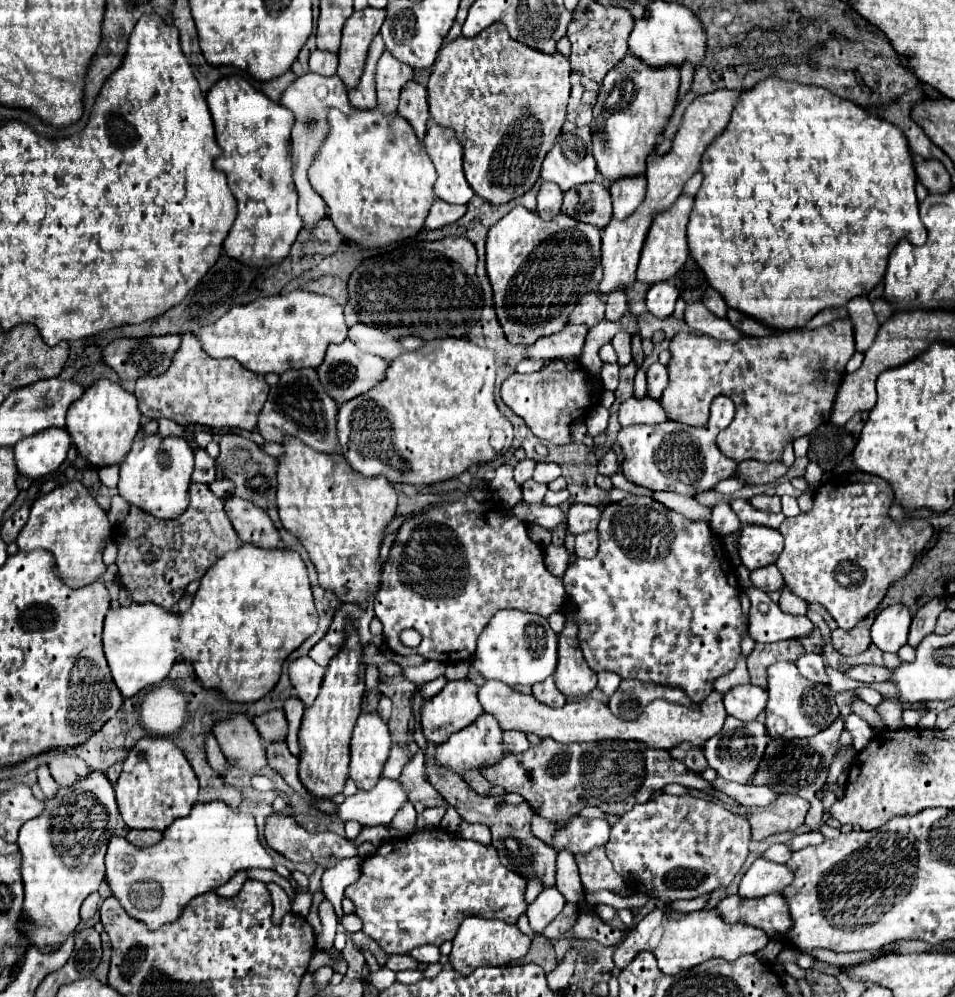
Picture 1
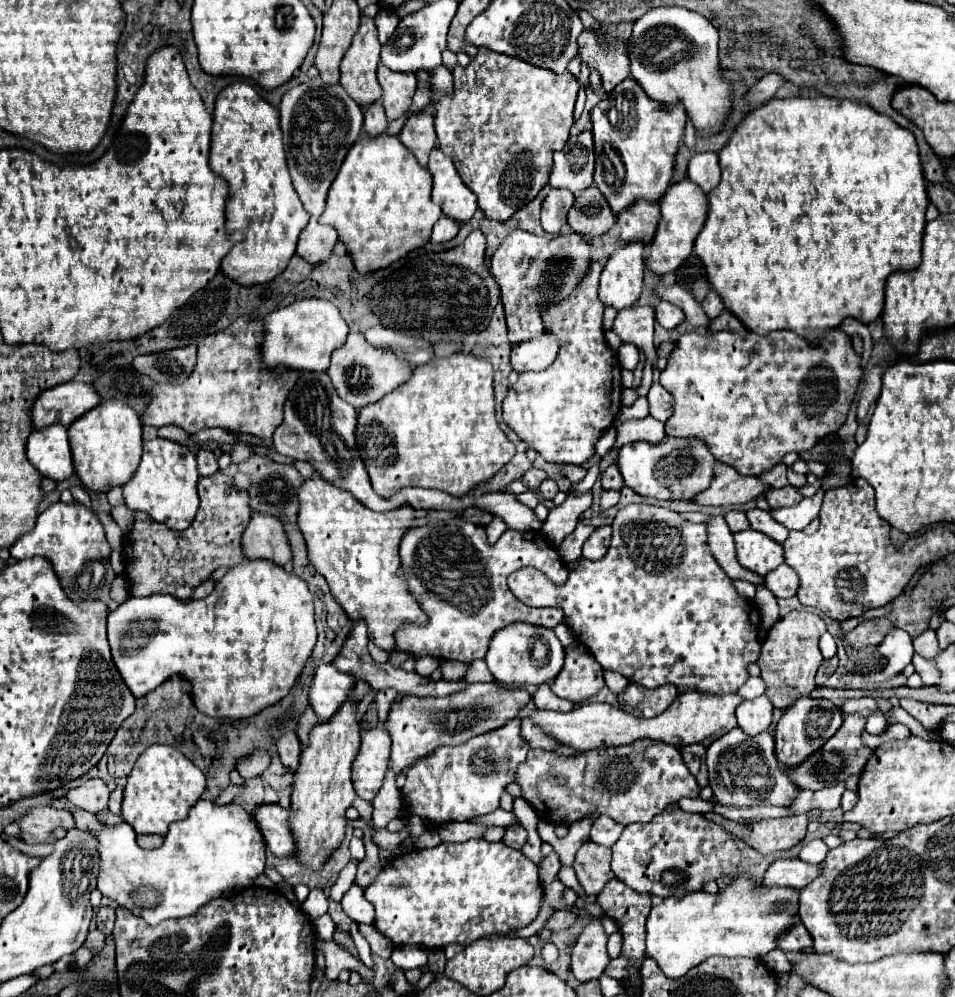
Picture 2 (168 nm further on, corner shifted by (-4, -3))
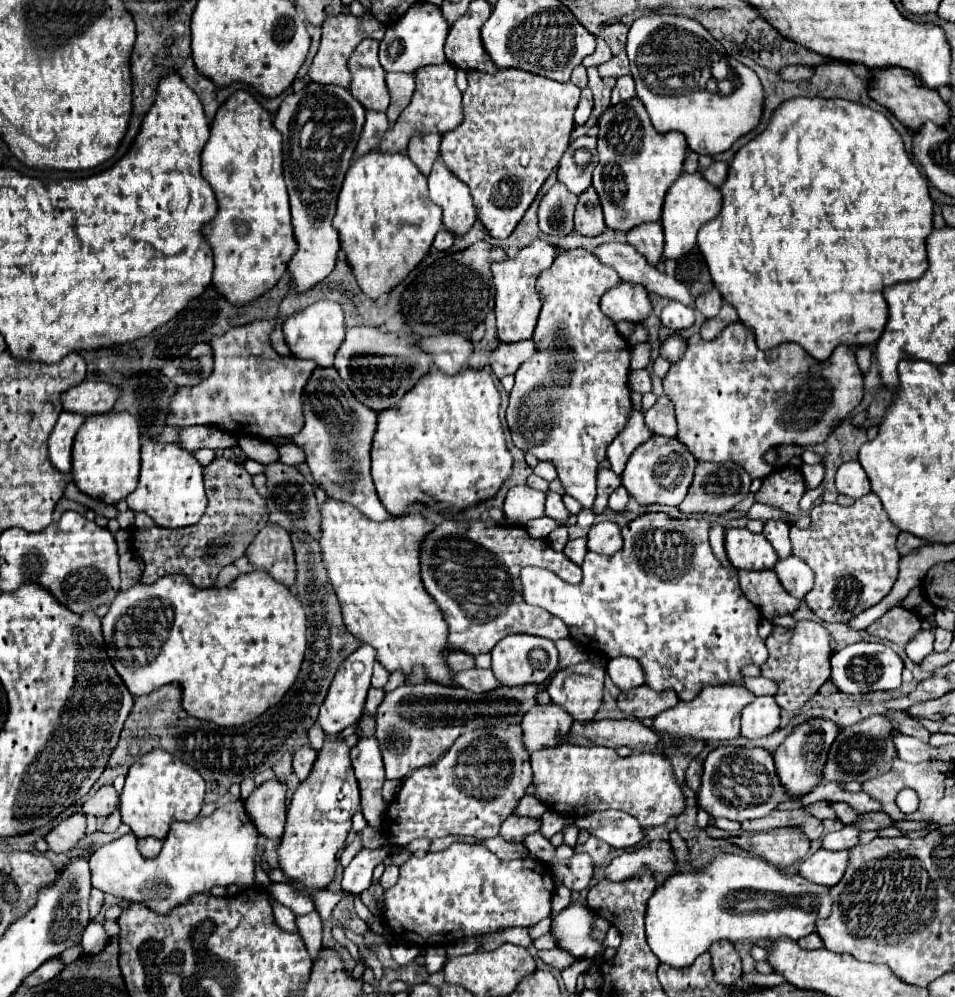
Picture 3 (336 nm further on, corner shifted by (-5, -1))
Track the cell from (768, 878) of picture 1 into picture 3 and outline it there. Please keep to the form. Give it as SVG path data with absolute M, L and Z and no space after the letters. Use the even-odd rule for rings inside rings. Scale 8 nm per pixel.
M820 848L800 864L800 874L816 884L832 886L840 882L840 876L844 876L846 866L848 866L848 850L832 852Z

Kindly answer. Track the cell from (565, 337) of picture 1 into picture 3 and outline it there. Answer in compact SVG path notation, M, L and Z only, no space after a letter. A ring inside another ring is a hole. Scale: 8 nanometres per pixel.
M522 340L516 344L498 344L498 348L490 356L492 372L502 378L506 374L514 374L524 360L528 360L536 352L532 340Z

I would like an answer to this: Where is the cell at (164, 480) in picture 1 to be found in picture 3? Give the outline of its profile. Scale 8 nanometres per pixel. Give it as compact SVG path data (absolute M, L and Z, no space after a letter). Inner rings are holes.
M146 442L142 446L142 470L138 488L126 498L130 510L146 512L162 528L184 528L196 524L206 510L202 466L194 454L178 444Z

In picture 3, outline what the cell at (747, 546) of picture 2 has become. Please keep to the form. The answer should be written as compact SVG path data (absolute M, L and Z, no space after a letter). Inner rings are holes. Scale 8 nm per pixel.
M728 528L724 534L724 550L736 570L766 570L778 562L776 550L764 534L754 534L748 528Z

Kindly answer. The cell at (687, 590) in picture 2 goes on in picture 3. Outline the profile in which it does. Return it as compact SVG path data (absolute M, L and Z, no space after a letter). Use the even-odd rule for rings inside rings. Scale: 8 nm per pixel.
M644 514L636 520L632 520L628 526L622 528L622 536L624 536L624 548L612 556L602 556L602 554L594 554L594 552L588 552L586 558L584 558L584 564L582 564L582 572L584 572L584 578L580 584L568 584L568 582L562 582L556 574L544 570L544 568L524 568L520 578L522 578L522 586L524 586L524 600L528 604L534 604L534 606L540 606L544 610L548 610L550 614L558 616L560 620L566 622L566 626L570 628L570 636L574 640L578 640L588 652L594 652L594 650L600 650L606 658L616 658L616 656L632 656L636 658L642 668L644 668L644 674L646 674L646 684L654 690L674 690L678 694L680 700L688 702L688 700L694 700L694 696L698 696L706 686L718 686L718 684L726 684L726 682L736 682L738 686L742 684L740 678L740 668L746 666L746 664L764 664L766 658L768 658L768 650L764 646L764 640L758 636L758 624L762 620L760 616L760 610L748 602L748 598L744 596L744 592L740 590L740 584L738 584L738 572L736 570L728 570L720 564L720 560L714 556L712 548L710 548L710 542L708 542L708 530L710 530L710 522L708 520L672 520L668 518L666 514Z

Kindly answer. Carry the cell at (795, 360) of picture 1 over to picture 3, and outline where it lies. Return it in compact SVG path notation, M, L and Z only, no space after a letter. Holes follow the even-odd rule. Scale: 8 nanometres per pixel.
M740 320L730 324L728 328L724 328L724 332L712 340L712 342L706 342L702 340L698 334L694 334L692 338L688 338L688 348L684 352L684 356L672 364L668 376L664 378L664 394L672 400L674 404L674 410L676 410L676 420L678 420L678 440L696 456L696 460L700 462L736 462L740 464L748 474L750 478L764 478L768 476L768 472L772 472L772 466L764 462L764 452L774 448L774 446L780 446L780 444L796 444L796 446L814 446L818 442L824 442L832 430L834 430L834 424L838 424L840 420L844 420L860 402L862 402L862 392L864 392L864 376L856 364L856 356L854 356L854 350L852 348L846 348L846 346L838 346L832 356L824 362L818 362L814 360L808 352L804 352L798 344L780 344L772 350L760 350L754 342L754 332L742 324Z

